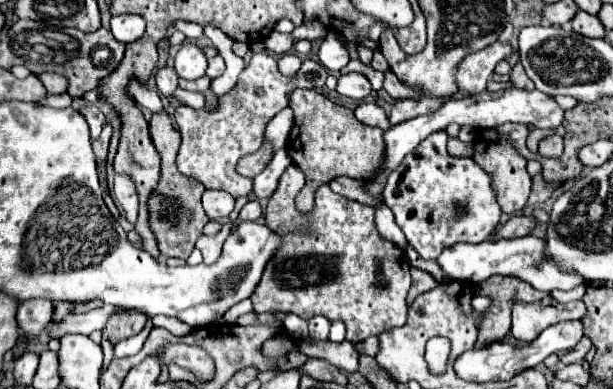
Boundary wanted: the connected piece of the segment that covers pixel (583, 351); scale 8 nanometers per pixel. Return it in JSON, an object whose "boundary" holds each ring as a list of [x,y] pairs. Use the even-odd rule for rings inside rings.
{"boundary":[[[583,337],[569,353],[565,353],[565,355],[559,355],[559,361],[563,363],[563,365],[569,365],[569,363],[579,363],[579,361],[583,361],[585,359],[585,355],[587,355],[587,351],[591,349],[591,341],[587,339],[587,337]]]}

